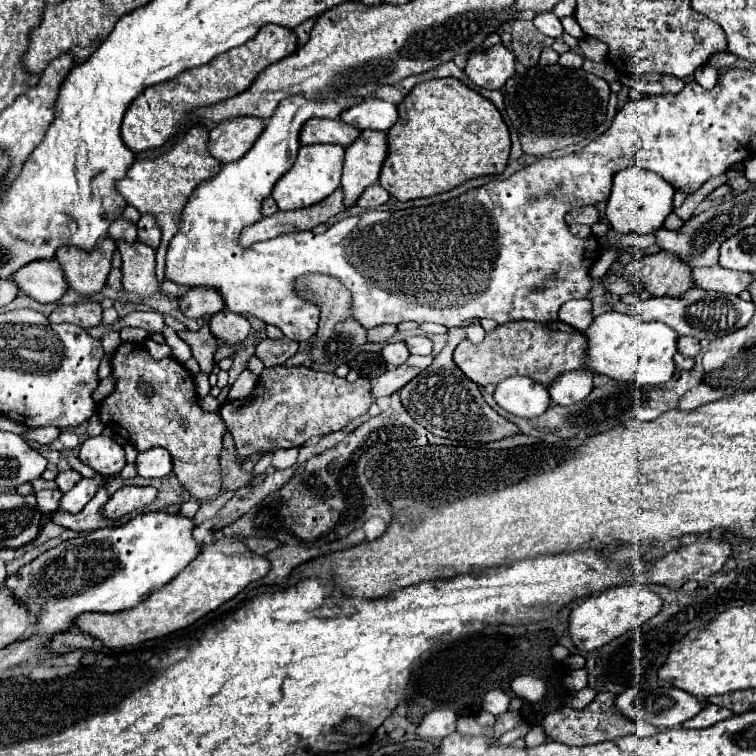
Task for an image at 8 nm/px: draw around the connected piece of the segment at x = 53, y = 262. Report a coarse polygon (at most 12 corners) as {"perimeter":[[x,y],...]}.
{"perimeter":[[56,258],[22,266],[12,280],[42,304],[68,290]]}

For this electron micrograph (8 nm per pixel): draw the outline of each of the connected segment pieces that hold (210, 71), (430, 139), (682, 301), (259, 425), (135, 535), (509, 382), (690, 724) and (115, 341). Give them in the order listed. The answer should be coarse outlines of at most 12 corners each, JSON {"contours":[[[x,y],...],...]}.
{"contours":[[[294,30],[252,40],[148,86],[122,120],[136,154],[160,148],[196,108],[244,92],[294,54]],[[456,78],[398,104],[396,200],[502,174],[510,132]],[[690,288],[630,306],[680,336],[716,340],[744,328],[754,304]],[[264,368],[220,416],[244,460],[342,430],[368,378]],[[144,512],[8,578],[38,636],[138,606],[202,544]],[[510,376],[494,400],[514,416],[534,418],[548,408],[546,386]],[[706,704],[702,714],[686,720],[684,728],[708,728],[730,718],[732,712]],[[108,332],[102,338],[106,354],[114,354],[114,350],[122,344],[120,334]]]}

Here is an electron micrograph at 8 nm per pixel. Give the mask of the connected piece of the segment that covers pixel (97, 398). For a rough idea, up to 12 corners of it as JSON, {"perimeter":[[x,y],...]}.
{"perimeter":[[106,378],[92,392],[96,404],[100,404],[112,392],[112,378]]}

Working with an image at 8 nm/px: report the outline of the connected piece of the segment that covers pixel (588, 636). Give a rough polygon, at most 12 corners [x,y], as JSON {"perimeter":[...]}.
{"perimeter":[[646,586],[592,594],[570,614],[578,650],[648,622],[662,600]]}

